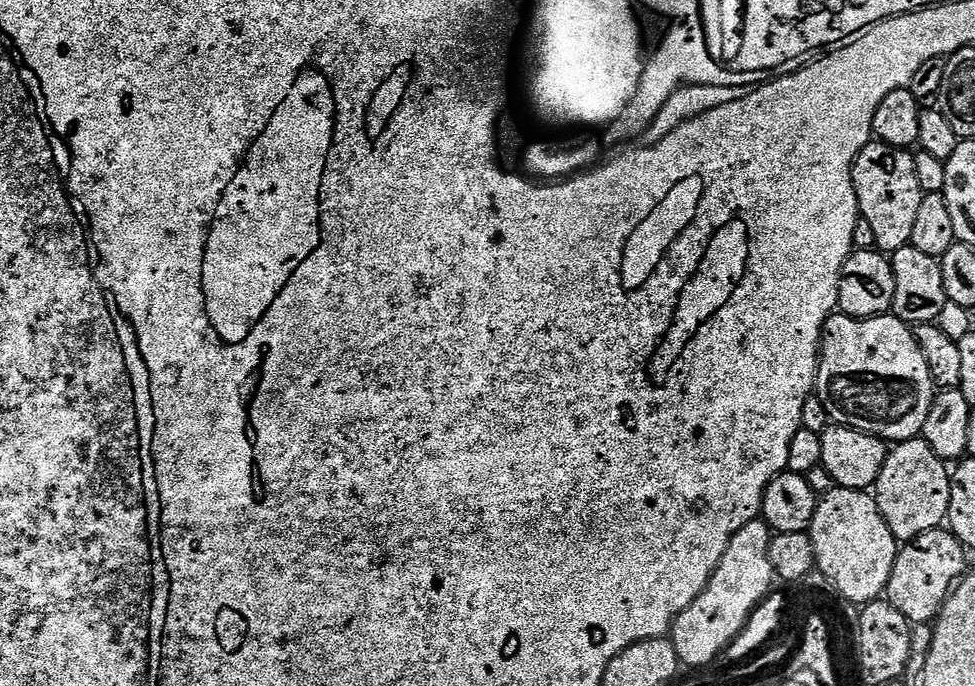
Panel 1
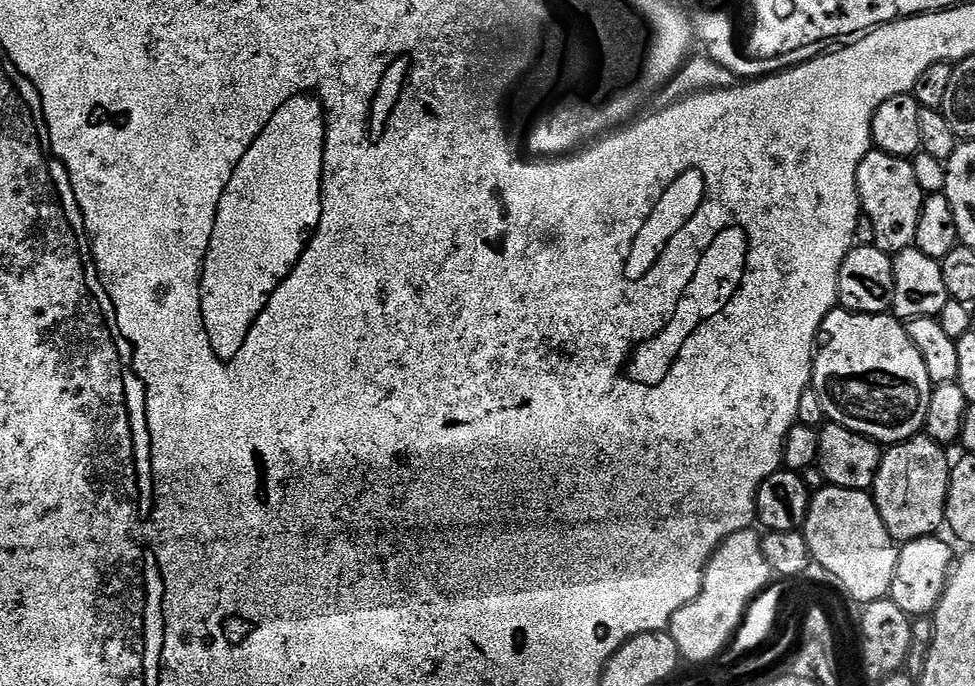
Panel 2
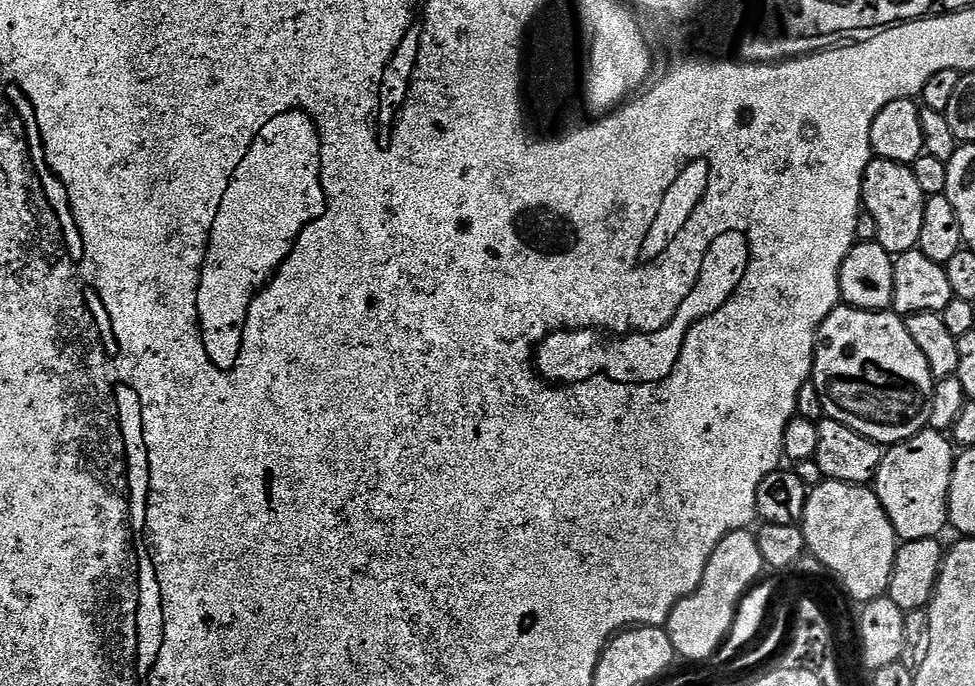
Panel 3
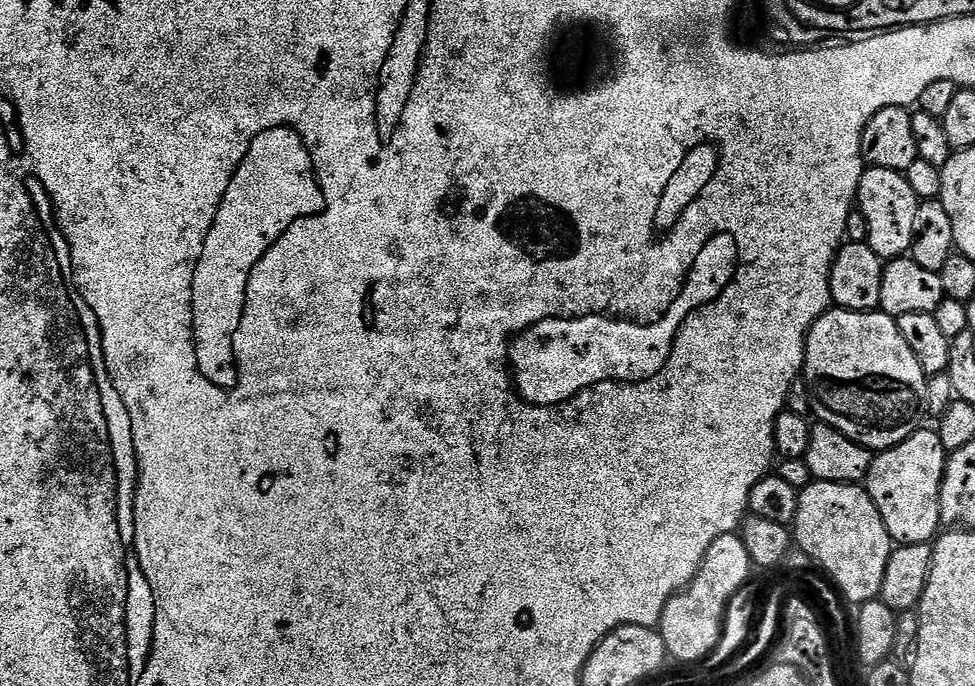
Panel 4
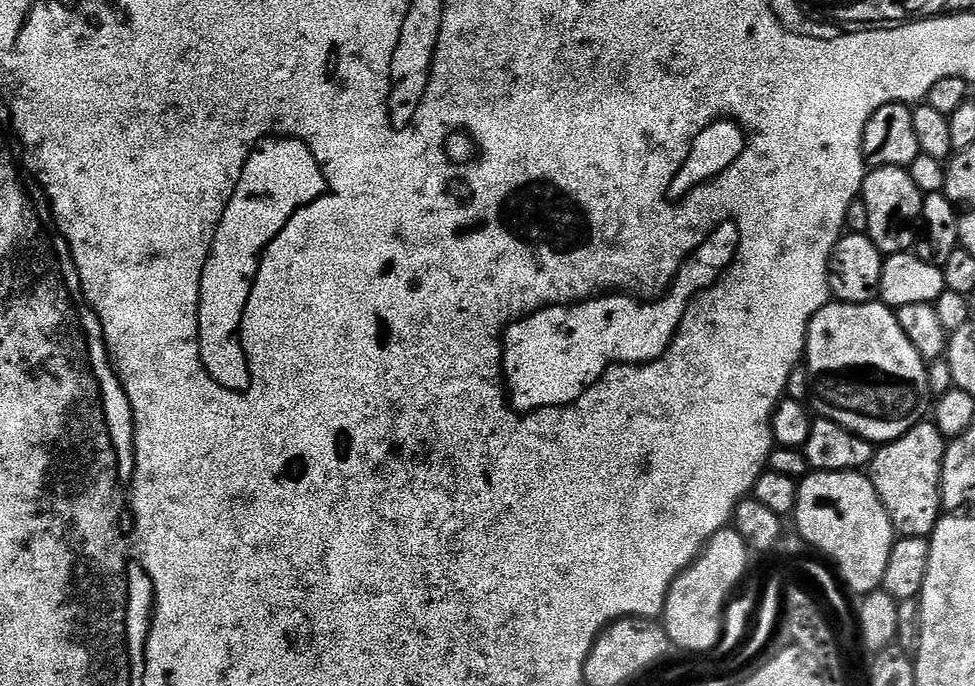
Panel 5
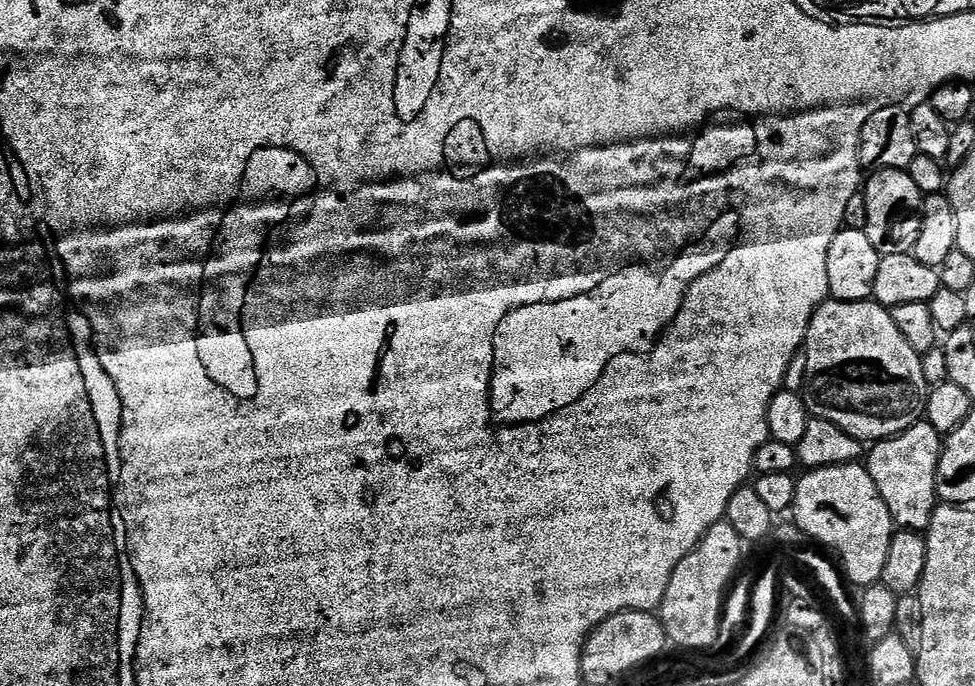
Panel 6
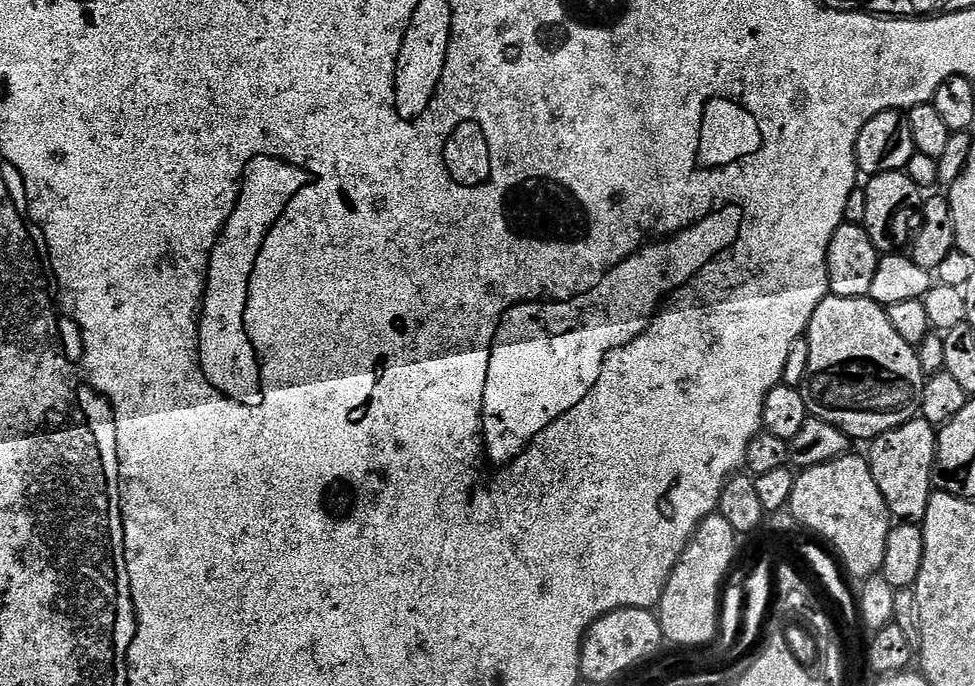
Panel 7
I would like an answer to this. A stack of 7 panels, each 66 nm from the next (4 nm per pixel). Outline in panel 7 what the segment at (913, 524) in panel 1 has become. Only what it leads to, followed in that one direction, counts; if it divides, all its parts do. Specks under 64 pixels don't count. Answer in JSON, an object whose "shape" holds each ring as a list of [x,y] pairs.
{"shape":[[[917,418],[871,441],[872,449],[866,452],[870,474],[874,474],[888,511],[897,521],[920,524],[926,518],[926,506],[930,506],[934,491],[937,435],[933,424]]]}

